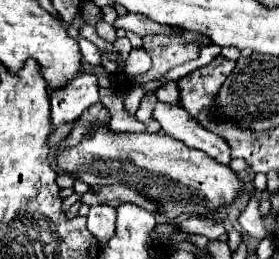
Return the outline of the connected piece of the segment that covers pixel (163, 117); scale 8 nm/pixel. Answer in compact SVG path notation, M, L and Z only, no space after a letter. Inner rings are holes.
M158 101L156 107L154 107L152 117L162 125L164 133L172 135L174 139L182 141L184 145L200 149L200 151L204 151L206 155L210 155L212 159L216 159L220 163L226 163L226 165L230 163L228 143L220 135L208 131L198 121L194 121L184 107L166 105L166 103Z

